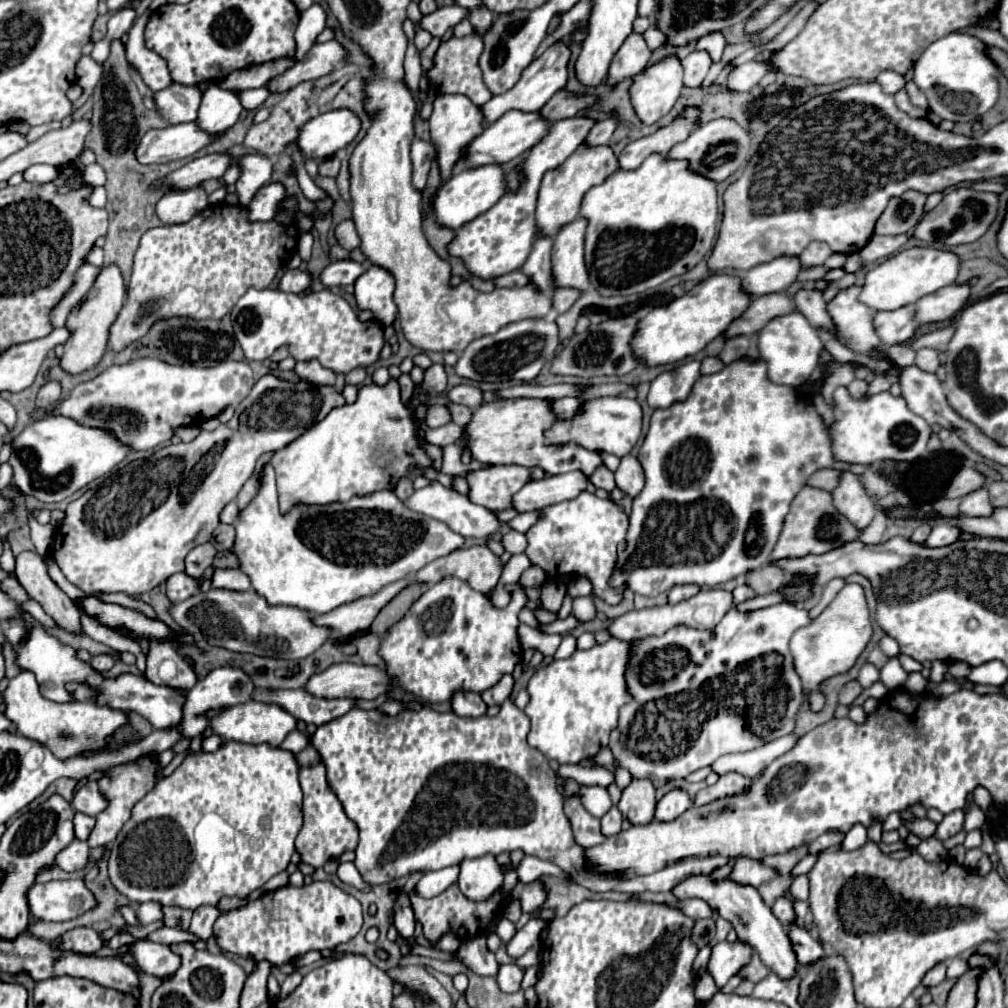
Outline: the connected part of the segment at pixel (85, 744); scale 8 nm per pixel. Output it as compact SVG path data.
M29 670L19 672L15 678L9 680L3 698L3 714L11 720L17 734L43 742L55 758L69 760L75 756L81 756L85 752L101 752L107 746L107 740L115 736L117 730L127 726L127 714L123 710L115 710L107 704L97 702L97 690L79 684L79 682L67 682L67 692L71 694L69 702L53 702L47 700L39 692L39 684L35 680L35 674Z

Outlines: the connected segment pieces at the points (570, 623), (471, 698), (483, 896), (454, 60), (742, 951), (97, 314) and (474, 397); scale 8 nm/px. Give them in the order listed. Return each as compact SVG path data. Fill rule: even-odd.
M569 616L567 620L555 620L549 626L539 624L539 632L543 632L543 634L563 634L563 632L567 632L571 628L577 628L577 626L579 626L579 622L573 616Z
M455 694L455 698L451 700L451 706L455 714L467 716L467 718L479 718L479 716L485 716L487 712L487 704L479 694Z
M491 854L461 862L461 874L457 886L469 900L473 902L489 900L501 884L503 874Z
M471 34L467 38L451 38L447 42L441 42L441 46L435 54L435 64L425 74L429 78L431 90L435 94L455 94L455 92L465 94L471 98L471 102L475 102L477 106L483 106L483 102L487 102L487 98L491 98L491 92L483 84L483 76L481 76L481 70L477 64L481 52L483 52L483 40L477 34Z
M717 942L711 948L711 958L707 962L707 972L713 976L717 988L723 988L727 984L727 980L737 974L737 970L741 966L745 966L751 960L751 946L743 944L743 942Z
M113 266L113 270L101 270L89 292L81 298L81 302L71 310L67 316L65 328L69 330L69 338L63 344L65 354L61 358L61 368L69 370L71 374L77 374L81 370L91 370L95 362L105 354L107 350L107 340L109 340L109 328L115 322L119 310L123 308L125 300L125 284L119 274L119 268Z
M453 386L453 388L447 392L447 398L449 398L453 404L463 404L463 406L469 406L469 408L475 408L475 406L483 404L481 390L473 388L473 386Z

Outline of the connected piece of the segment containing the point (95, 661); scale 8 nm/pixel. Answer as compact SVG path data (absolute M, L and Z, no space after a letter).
M99 654L99 656L93 656L89 660L91 668L97 670L97 672L105 672L105 670L111 670L111 666L115 664L115 660L109 656L109 654Z

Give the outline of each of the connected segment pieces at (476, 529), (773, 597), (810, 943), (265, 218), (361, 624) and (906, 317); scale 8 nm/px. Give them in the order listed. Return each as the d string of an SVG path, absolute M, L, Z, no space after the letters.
M431 480L425 488L415 490L407 500L403 500L403 504L413 512L425 514L425 516L435 518L439 522L445 522L453 532L457 532L465 538L487 538L489 534L497 532L497 528L499 528L499 520L487 508L469 502L467 496L461 496L459 492L453 492L453 490L445 488L437 480Z
M771 592L771 594L765 594L765 596L755 596L751 600L745 600L741 604L735 604L735 610L749 612L749 610L765 608L765 606L771 606L771 604L777 604L777 602L783 602L783 598L779 598L779 592Z
M795 924L789 926L789 938L795 946L795 954L797 954L797 962L801 966L811 966L817 960L825 958L823 946L819 944L819 940L805 928L799 928Z
M269 184L263 186L255 198L245 206L247 208L247 220L249 222L269 222L277 216L279 204L285 198L285 188L281 184Z
M399 580L399 582L393 582L385 588L381 588L377 594L371 594L371 596L363 596L363 598L357 598L353 602L347 602L343 606L337 606L335 610L327 612L327 614L319 614L319 616L313 616L313 622L317 626L323 626L323 628L329 628L329 630L335 630L339 632L341 636L353 636L353 634L359 634L359 632L365 632L375 614L395 596L399 594L399 590L403 590L405 586L409 584L409 580Z
M899 308L893 312L877 312L873 316L875 332L883 344L883 348L891 348L895 344L903 344L911 340L915 334L915 320L911 318L911 308Z

